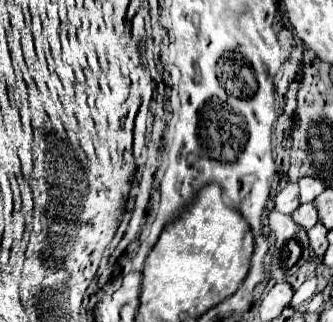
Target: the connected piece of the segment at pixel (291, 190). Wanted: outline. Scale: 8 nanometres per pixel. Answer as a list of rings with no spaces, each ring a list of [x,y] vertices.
[[[288,183],[276,197],[274,197],[274,209],[286,215],[292,215],[298,209],[298,185]]]

